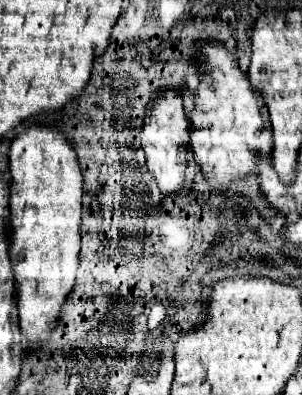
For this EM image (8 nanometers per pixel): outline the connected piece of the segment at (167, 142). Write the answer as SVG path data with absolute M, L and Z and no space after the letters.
M163 91L153 105L145 111L141 129L141 145L147 155L147 167L153 175L161 195L171 195L185 189L187 149L189 149L189 121L183 111L183 99L179 91Z

